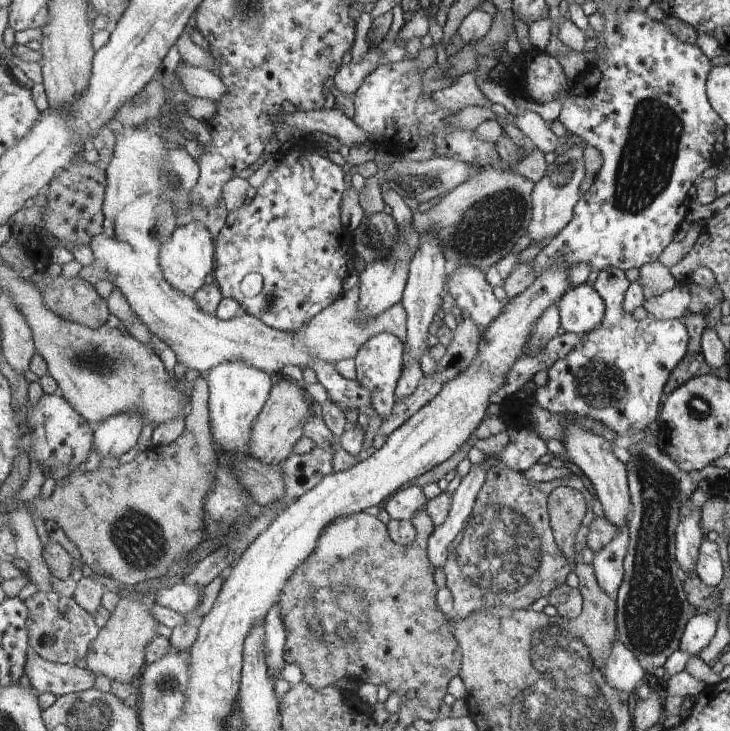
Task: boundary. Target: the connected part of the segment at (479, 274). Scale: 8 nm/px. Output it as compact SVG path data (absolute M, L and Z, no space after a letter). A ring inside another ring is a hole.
M461 265L451 268L448 291L455 297L462 314L471 315L476 320L484 336L486 328L503 312L507 300L495 298L482 267Z

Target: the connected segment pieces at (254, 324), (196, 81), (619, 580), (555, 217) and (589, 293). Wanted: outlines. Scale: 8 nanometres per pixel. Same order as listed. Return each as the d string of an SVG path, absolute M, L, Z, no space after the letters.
M156 78L149 81L135 97L129 99L117 112L116 117L111 120L109 126L120 136L120 142L117 145L116 157L106 169L108 185L103 207L104 229L100 235L92 238L90 245L94 252L94 261L83 268L79 277L94 285L103 281L118 284L138 317L148 326L152 334L164 341L175 352L177 362L183 363L188 370L211 371L212 368L221 366L221 363L240 360L247 361L269 374L275 374L285 366L311 367L310 362L313 359L321 359L334 364L345 358L355 358L361 346L381 333L395 334L405 346L408 337L408 312L405 305L402 302L397 303L381 316L371 317L365 322L361 320L362 310L359 308L360 285L344 291L331 306L313 317L305 329L298 330L296 333L286 333L270 327L243 308L235 318L229 321L220 319L216 314L204 311L198 305L197 298L182 293L168 281L160 259L160 248L173 238L173 233L179 228L177 213L183 209L190 209L191 204L194 203L192 192L200 179L200 166L197 159L193 158L184 147L173 147L173 143L168 143L160 131L151 126L147 127L149 120L162 117L161 114L167 106L167 98L168 92L165 86Z
M181 61L175 75L182 80L182 88L191 97L209 98L215 102L225 94L226 84L217 73L205 67L196 67Z
M630 525L620 528L618 535L602 551L594 553L592 565L605 592L615 594L622 587L626 573L626 556L630 547Z
M573 145L548 164L547 174L536 183L533 191L533 218L528 230L531 244L543 238L555 237L573 220L573 210L581 200L581 184L585 180L585 156L583 148Z
M591 282L574 285L558 302L562 328L566 332L584 335L604 321L605 302Z

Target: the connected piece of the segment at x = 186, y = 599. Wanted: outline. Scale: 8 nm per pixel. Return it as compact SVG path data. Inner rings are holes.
M182 582L170 589L160 589L155 596L155 600L161 606L184 615L199 606L201 596L202 589L197 585L189 585Z

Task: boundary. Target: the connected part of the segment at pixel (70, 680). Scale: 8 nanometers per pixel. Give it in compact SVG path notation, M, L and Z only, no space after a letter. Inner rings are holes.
M31 651L25 675L39 693L55 693L58 697L93 689L95 674L87 668L70 668L65 663L47 660Z

